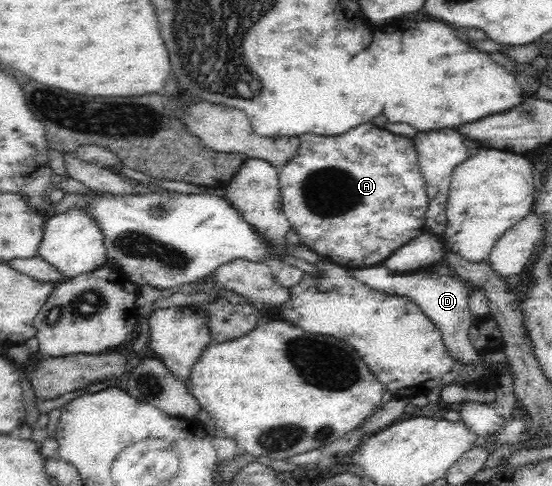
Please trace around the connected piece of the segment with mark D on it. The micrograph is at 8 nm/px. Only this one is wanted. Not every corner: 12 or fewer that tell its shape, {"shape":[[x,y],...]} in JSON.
{"shape":[[384,264],[347,269],[371,289],[412,299],[463,366],[470,342],[466,283],[436,269],[393,274]]}

